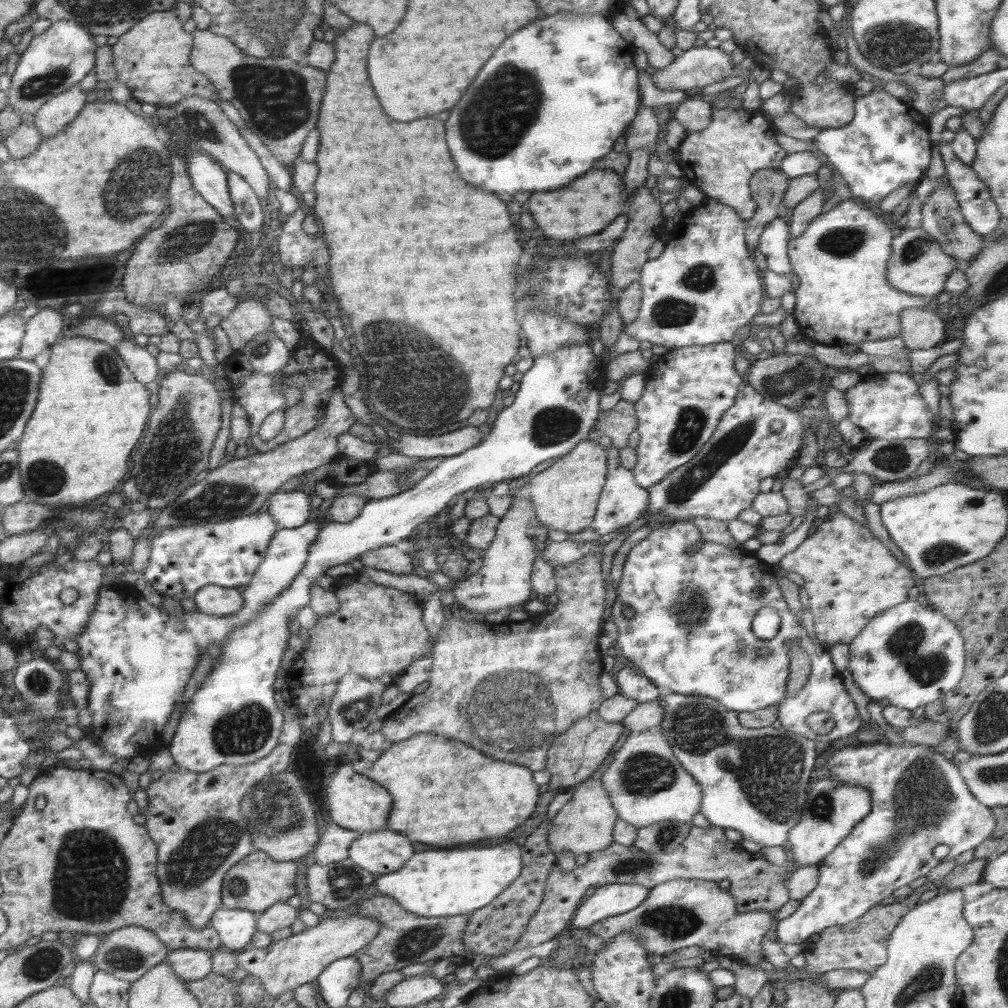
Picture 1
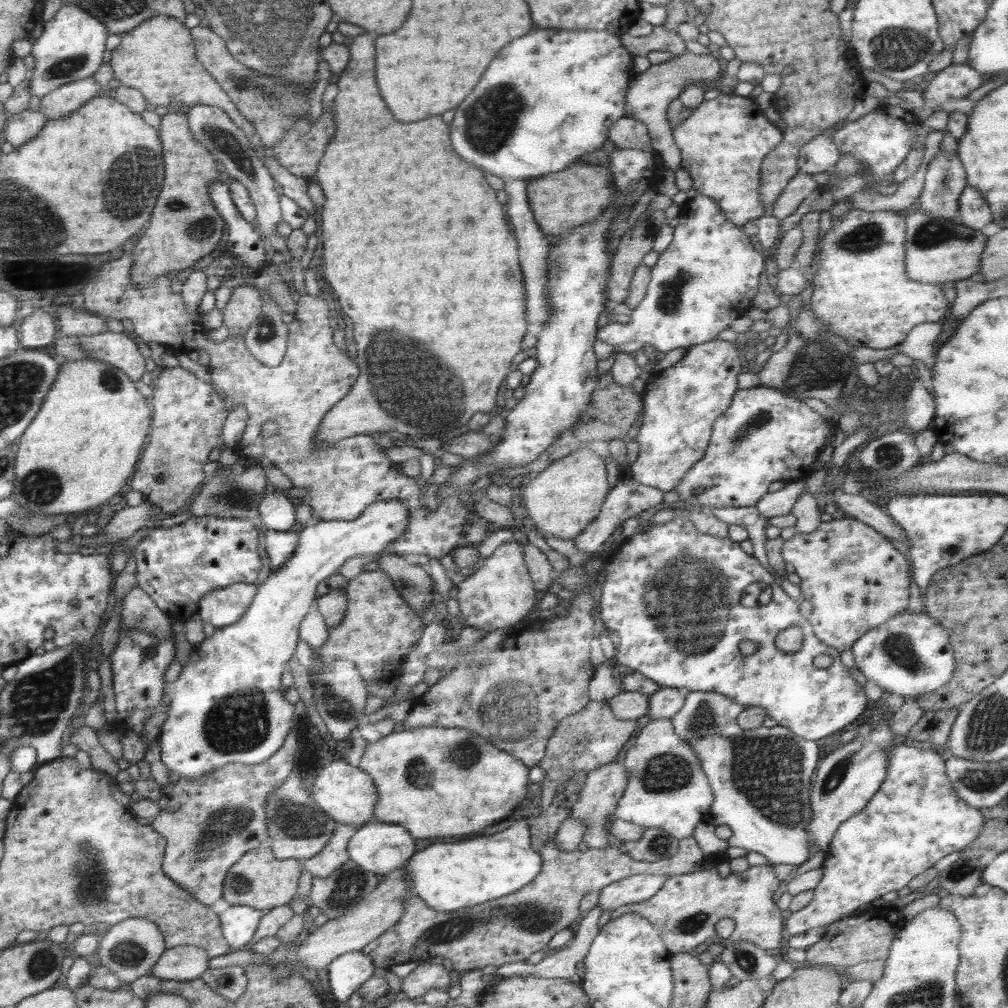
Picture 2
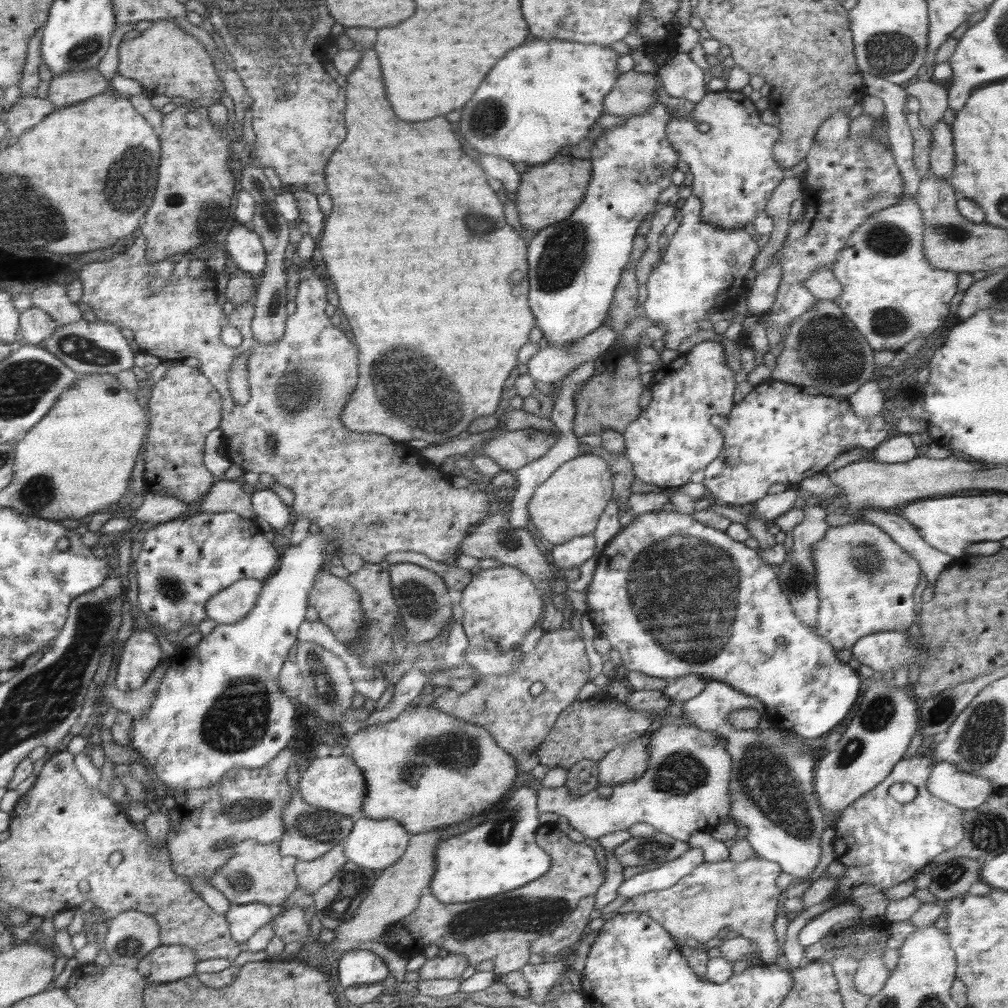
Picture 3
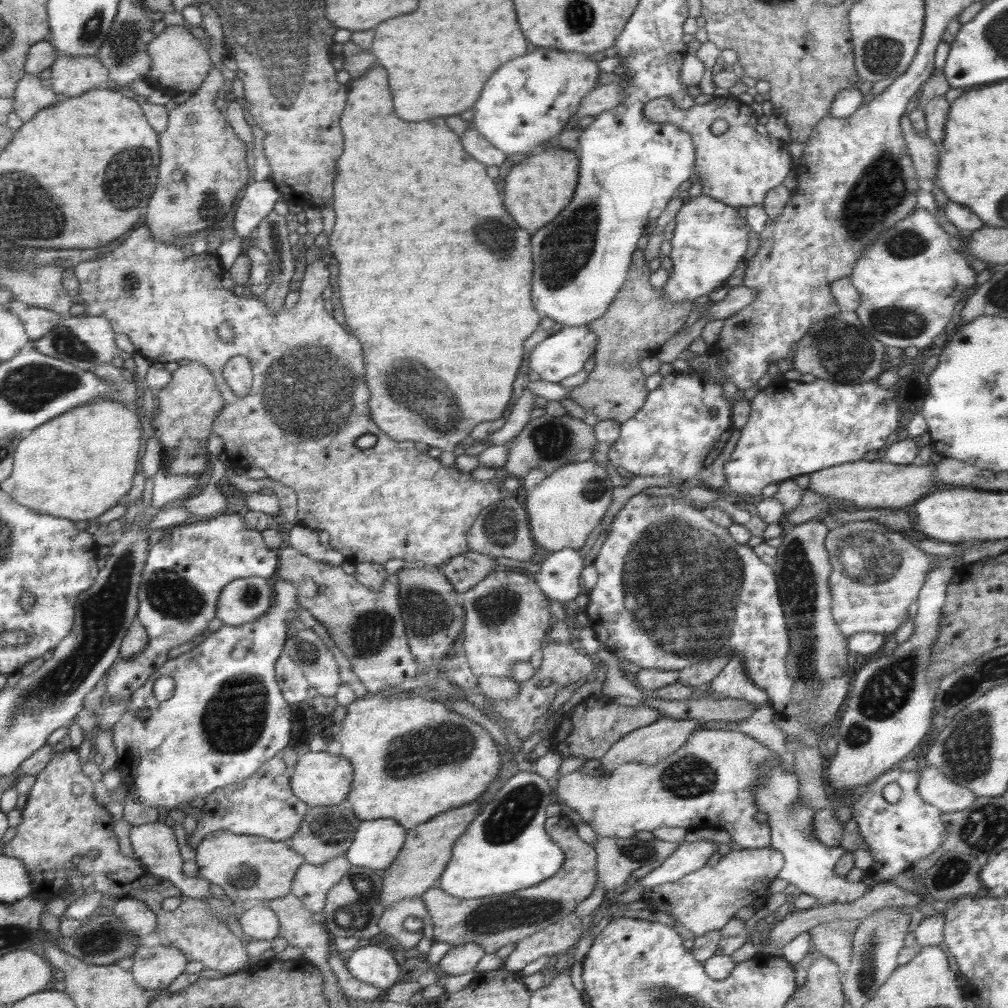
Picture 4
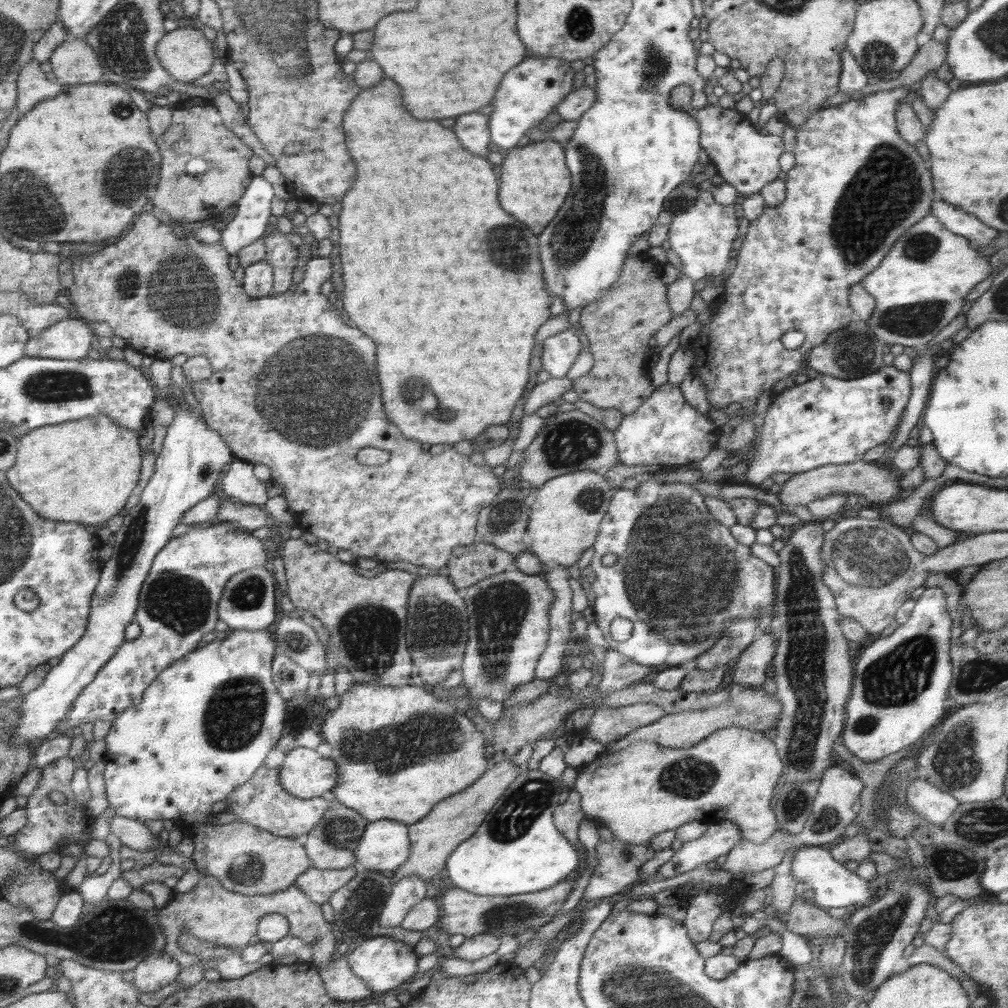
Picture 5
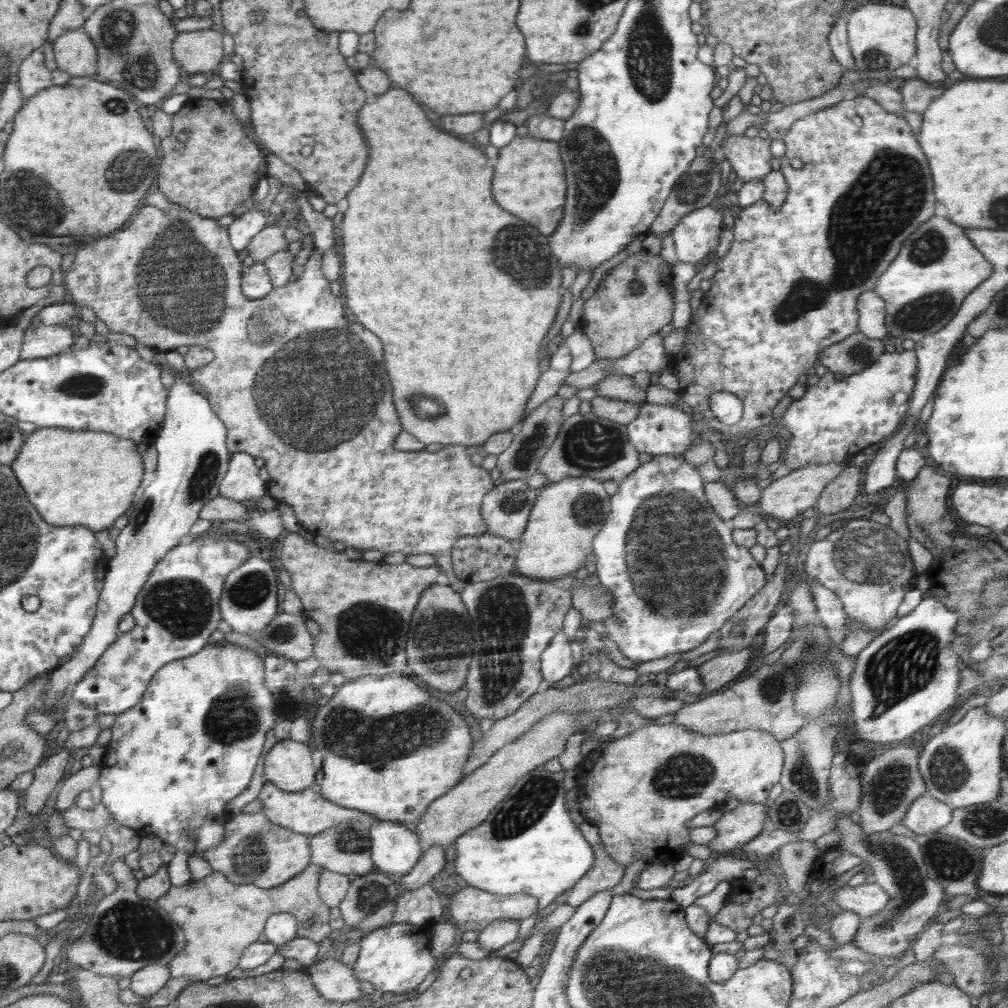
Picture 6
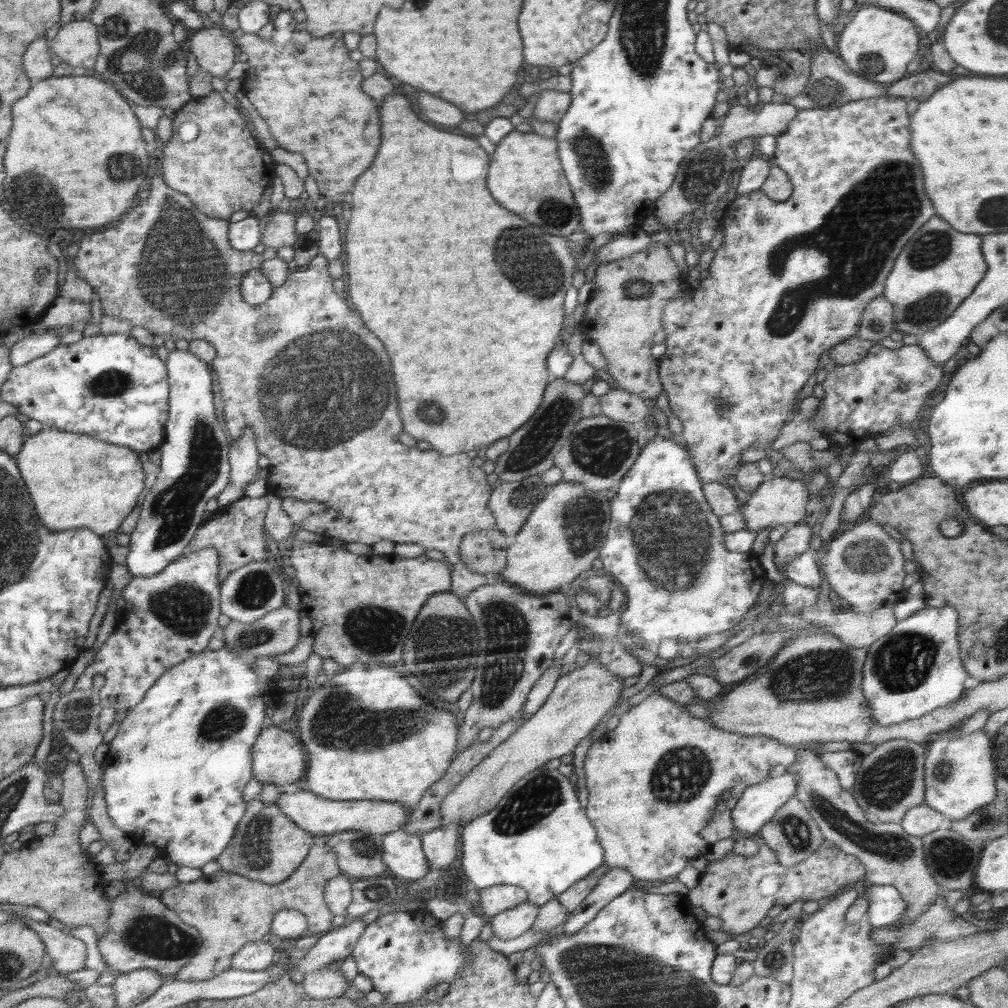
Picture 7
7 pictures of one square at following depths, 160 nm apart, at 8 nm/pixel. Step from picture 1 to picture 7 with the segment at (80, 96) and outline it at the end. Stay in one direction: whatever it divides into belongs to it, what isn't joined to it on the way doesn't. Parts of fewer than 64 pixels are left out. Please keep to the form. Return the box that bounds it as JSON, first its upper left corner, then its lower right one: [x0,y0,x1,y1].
[51,20,100,68]

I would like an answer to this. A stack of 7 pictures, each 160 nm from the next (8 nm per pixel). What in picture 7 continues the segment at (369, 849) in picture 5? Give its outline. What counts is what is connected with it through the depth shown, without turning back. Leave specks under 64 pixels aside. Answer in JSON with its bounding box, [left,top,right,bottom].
[381,828,432,880]

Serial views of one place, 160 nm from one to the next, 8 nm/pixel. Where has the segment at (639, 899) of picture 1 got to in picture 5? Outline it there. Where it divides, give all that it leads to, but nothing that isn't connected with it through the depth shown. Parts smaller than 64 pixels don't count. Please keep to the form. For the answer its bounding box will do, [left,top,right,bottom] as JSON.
[657,818,742,878]

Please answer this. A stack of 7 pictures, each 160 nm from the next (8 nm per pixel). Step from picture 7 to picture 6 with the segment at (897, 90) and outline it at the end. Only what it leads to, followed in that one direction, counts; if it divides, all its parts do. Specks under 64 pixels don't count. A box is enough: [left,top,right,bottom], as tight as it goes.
[898,78,947,114]

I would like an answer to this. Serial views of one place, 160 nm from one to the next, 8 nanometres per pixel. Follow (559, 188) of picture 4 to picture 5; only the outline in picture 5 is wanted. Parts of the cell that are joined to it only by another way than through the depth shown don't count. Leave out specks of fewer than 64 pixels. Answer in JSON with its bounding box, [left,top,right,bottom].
[502,139,572,234]

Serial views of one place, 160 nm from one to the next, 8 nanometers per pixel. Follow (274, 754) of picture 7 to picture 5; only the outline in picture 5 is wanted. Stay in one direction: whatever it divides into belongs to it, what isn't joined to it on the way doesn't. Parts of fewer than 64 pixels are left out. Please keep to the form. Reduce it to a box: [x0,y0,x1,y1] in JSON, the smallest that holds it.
[278,681,488,827]

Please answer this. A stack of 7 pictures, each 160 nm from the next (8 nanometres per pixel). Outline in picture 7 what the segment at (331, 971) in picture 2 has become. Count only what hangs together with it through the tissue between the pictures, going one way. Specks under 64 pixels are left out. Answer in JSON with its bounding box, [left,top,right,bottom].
[351,909,473,1004]

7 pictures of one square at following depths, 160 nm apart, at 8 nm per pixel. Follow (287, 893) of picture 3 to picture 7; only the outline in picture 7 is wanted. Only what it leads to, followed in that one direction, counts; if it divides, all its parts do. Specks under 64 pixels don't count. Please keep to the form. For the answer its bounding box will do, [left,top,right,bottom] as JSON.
[216,798,317,885]

